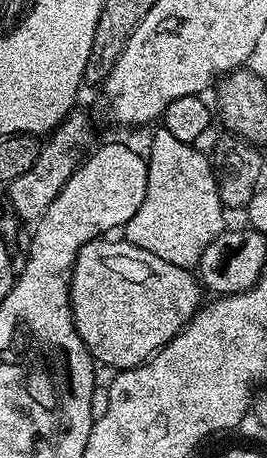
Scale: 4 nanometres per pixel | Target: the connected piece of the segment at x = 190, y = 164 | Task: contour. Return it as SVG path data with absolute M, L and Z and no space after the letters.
M156 129L151 153L146 154L149 187L145 187L145 199L137 207L137 215L126 223L125 239L141 247L141 251L165 259L165 263L191 269L198 266L201 251L223 233L225 207L219 198L210 156L195 145L181 143L167 129Z

